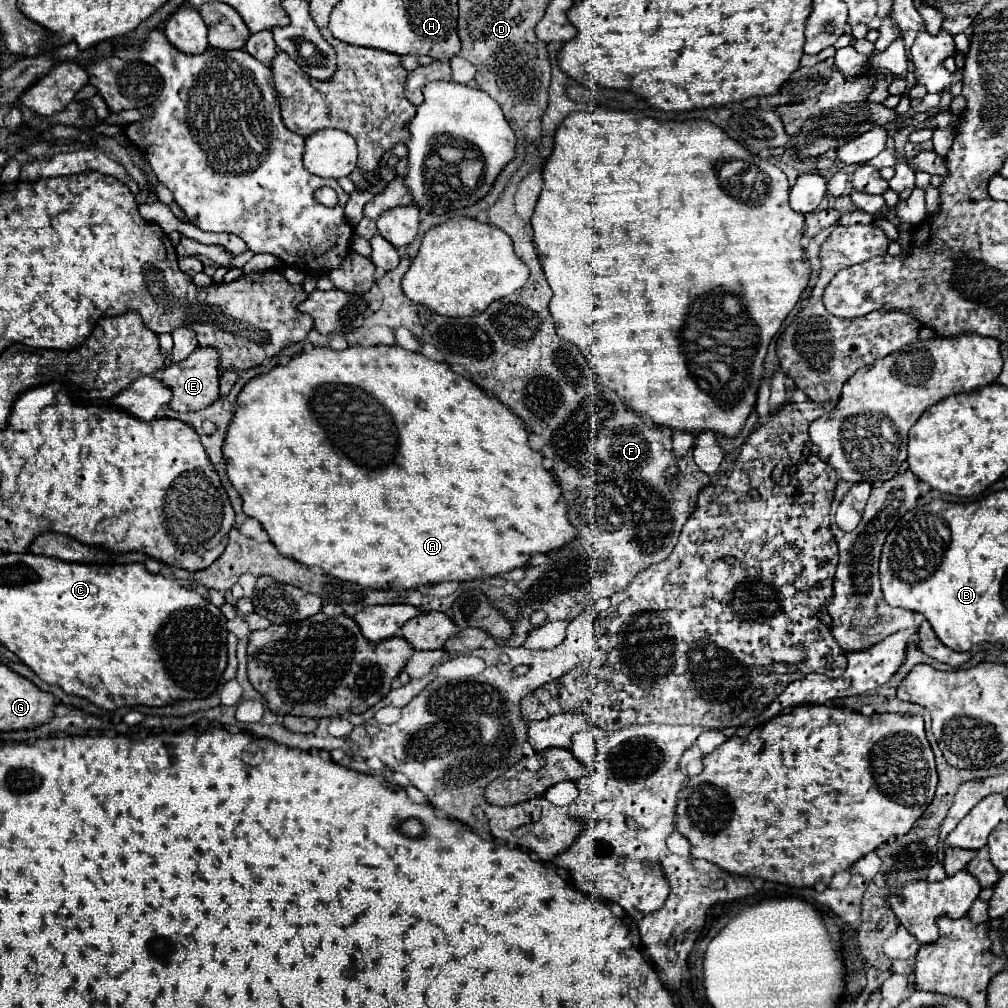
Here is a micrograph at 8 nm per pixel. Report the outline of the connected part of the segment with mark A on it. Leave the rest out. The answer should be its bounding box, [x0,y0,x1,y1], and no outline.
[223,346,579,590]

